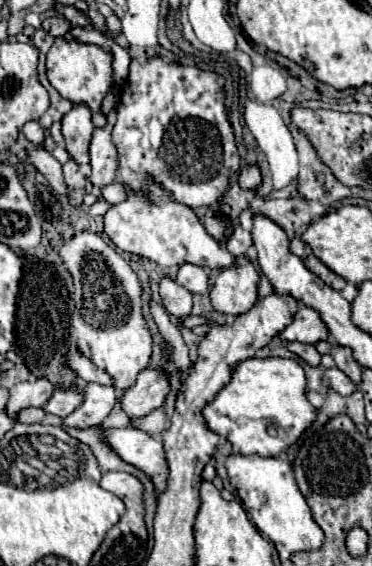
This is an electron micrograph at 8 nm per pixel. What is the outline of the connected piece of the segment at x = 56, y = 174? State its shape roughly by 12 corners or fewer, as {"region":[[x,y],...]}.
{"region":[[44,148],[26,150],[56,192],[68,196],[62,164]]}

